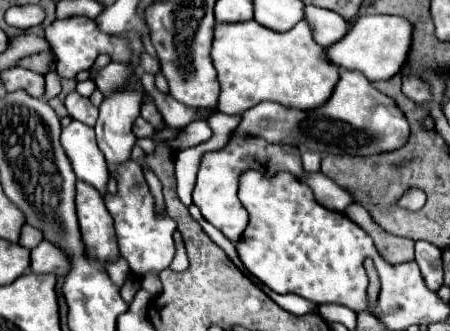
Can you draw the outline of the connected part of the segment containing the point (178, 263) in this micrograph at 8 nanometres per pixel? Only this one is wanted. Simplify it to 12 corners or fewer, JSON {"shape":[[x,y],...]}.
{"shape":[[174,232],[176,256],[170,270],[184,272],[188,258],[184,250],[182,236]]}

